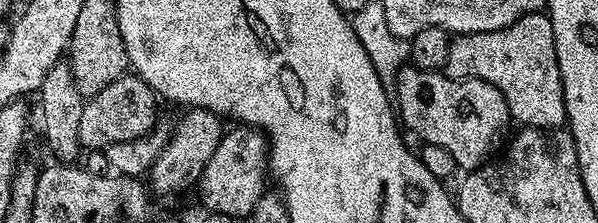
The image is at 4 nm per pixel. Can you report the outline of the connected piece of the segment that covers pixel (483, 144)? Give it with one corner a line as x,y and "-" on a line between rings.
412,65
401,67
397,74
395,107
399,112
400,122
406,128
409,126
422,139
420,141
422,144
439,145
439,149
447,149
447,153
455,157
457,166
461,169
476,169
482,166
494,154
492,151
497,146
498,148
502,146
506,138
505,130
508,129
509,123
511,124
507,101
503,93
495,89
495,85
478,79
448,79
440,71
420,71
418,67

